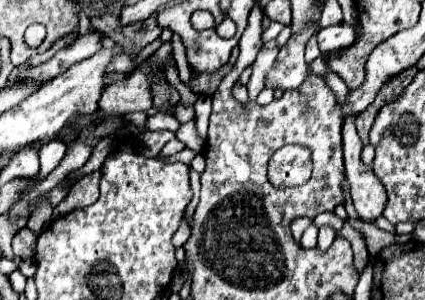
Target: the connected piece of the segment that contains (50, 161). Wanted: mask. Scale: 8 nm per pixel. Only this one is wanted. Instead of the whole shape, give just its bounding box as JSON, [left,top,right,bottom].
[34,141,67,179]

